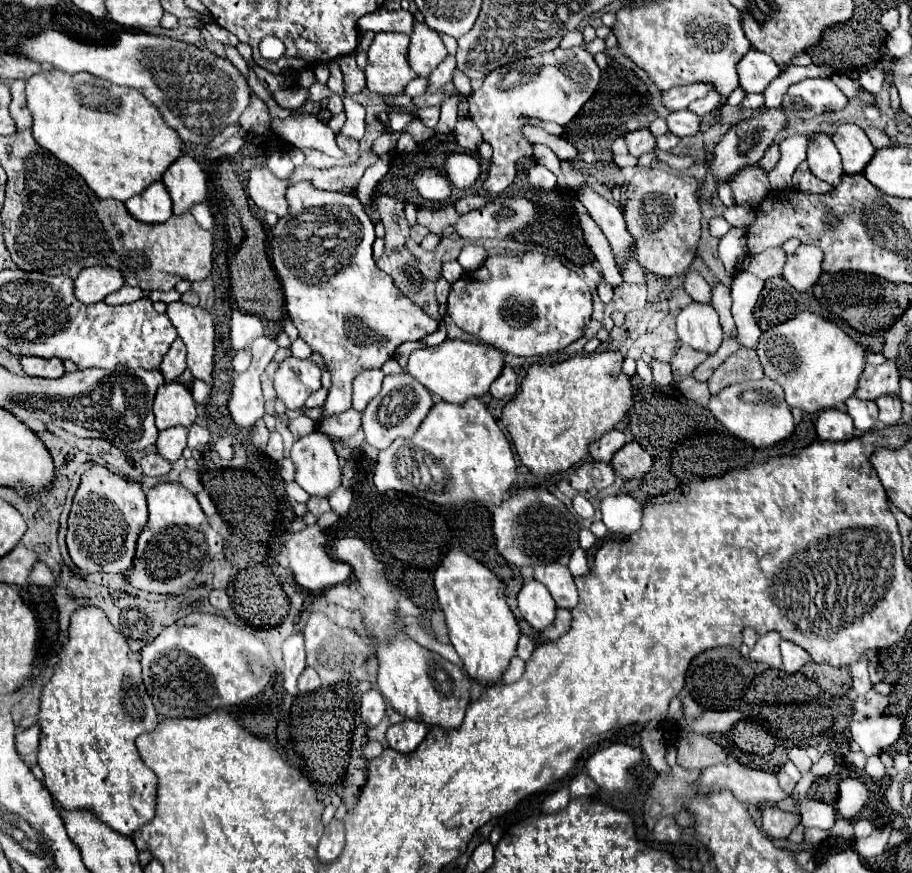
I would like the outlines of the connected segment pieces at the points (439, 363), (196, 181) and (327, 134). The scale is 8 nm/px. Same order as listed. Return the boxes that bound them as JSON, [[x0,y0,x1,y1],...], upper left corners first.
[[406,338,504,404],[162,150,206,214],[270,112,345,159]]

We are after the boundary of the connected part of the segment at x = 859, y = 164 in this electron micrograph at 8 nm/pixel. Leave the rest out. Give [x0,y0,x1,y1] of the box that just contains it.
[832,124,874,174]

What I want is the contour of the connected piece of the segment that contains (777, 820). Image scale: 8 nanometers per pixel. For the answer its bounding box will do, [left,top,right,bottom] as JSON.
[762,806,798,838]

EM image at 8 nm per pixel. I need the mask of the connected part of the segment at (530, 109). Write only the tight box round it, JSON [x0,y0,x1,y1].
[470,48,600,196]

